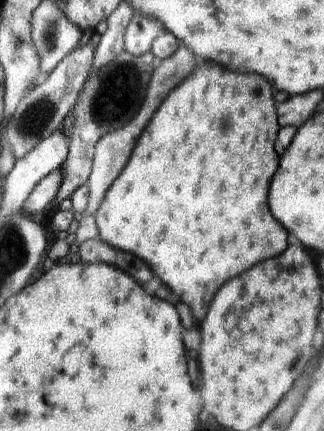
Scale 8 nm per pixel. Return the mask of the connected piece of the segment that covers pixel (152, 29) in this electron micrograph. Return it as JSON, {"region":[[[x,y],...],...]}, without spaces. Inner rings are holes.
{"region":[[[135,9],[125,31],[125,40],[123,41],[125,52],[132,55],[148,53],[151,51],[152,42],[163,29],[160,20],[144,15]]]}

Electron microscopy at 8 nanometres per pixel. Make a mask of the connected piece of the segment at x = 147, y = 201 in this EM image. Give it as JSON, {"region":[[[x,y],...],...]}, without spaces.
{"region":[[[202,62],[200,66],[196,66],[192,76],[194,78],[186,78],[182,84],[178,84],[164,98],[158,112],[150,120],[150,124],[146,126],[144,134],[140,134],[126,168],[120,172],[120,175],[108,188],[99,210],[93,216],[99,231],[99,238],[102,241],[106,241],[113,248],[123,249],[125,252],[136,252],[136,256],[140,256],[142,260],[148,260],[148,264],[152,264],[152,268],[156,268],[156,276],[160,276],[160,280],[166,286],[170,286],[170,290],[182,302],[186,302],[190,306],[196,320],[202,320],[206,316],[208,304],[214,298],[214,294],[218,292],[218,288],[226,280],[244,272],[244,268],[252,268],[258,262],[280,256],[288,246],[288,242],[286,242],[288,234],[286,234],[284,226],[270,214],[270,208],[268,208],[268,186],[270,186],[272,176],[278,170],[278,156],[274,152],[274,144],[276,144],[276,132],[280,128],[272,84],[264,76],[230,72],[230,70],[226,70],[218,64],[212,64],[212,62]]]}

